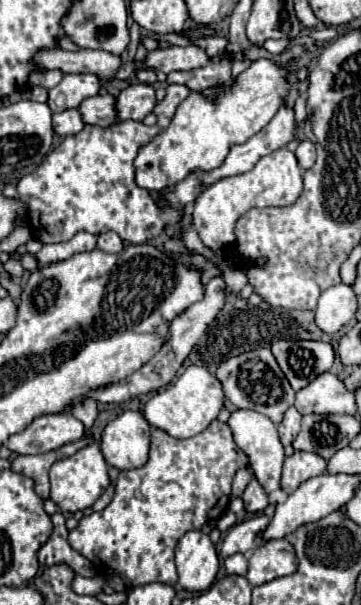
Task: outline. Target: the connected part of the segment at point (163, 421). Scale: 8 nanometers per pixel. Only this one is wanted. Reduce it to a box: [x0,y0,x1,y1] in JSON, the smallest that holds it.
[143,366,225,440]

